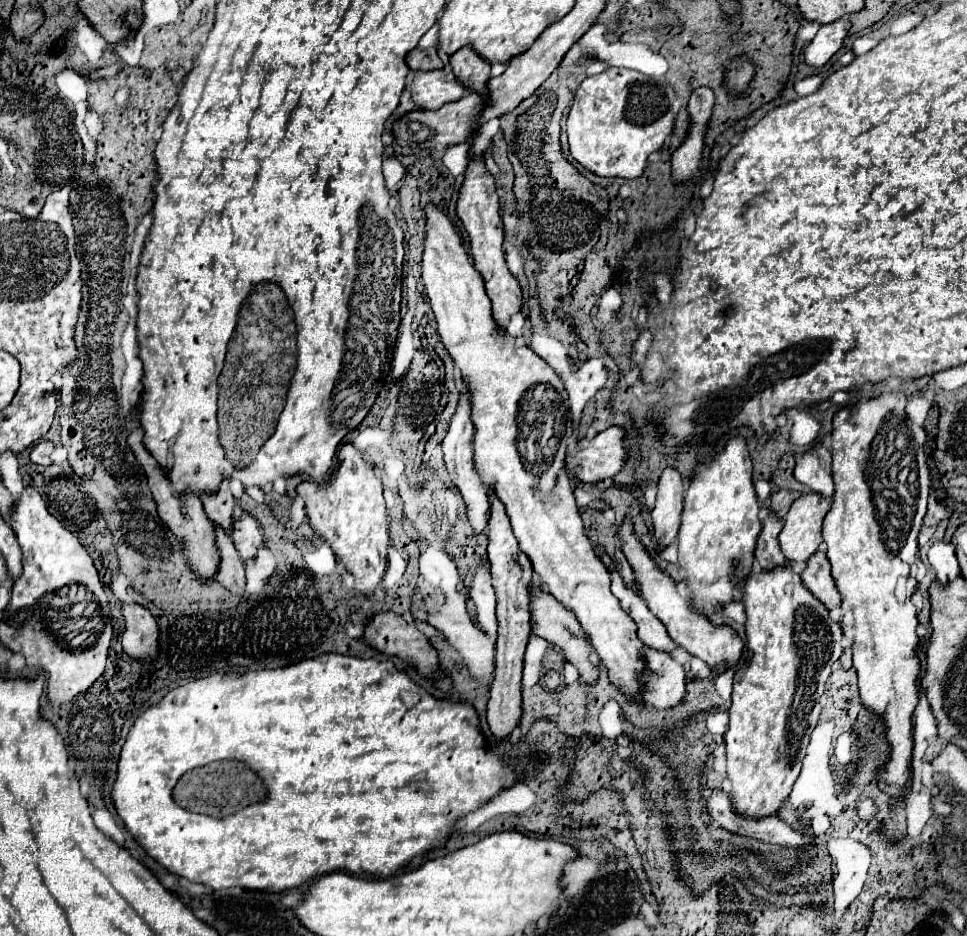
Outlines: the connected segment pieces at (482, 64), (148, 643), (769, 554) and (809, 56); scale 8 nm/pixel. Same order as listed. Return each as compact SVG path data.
M464 46L462 50L454 52L450 56L450 66L456 78L464 82L470 90L486 94L486 82L490 78L490 62L482 60L482 56L476 54L470 46Z
M124 604L126 630L122 636L122 646L130 658L138 658L138 662L150 662L150 658L158 656L160 650L160 630L152 614L136 604Z
M768 510L764 522L762 522L762 530L758 534L758 542L756 542L756 550L754 556L760 562L762 570L770 570L778 564L784 562L784 554L778 546L778 532L782 530L782 522L776 516L776 512Z
M844 16L832 24L822 24L818 34L814 36L814 40L804 50L806 64L824 66L842 48L848 30L850 30L848 16Z

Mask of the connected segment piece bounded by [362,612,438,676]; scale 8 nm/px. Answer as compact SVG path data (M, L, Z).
M378 612L374 614L366 628L364 628L364 642L378 650L378 652L384 652L388 656L400 656L400 658L406 658L410 660L410 664L414 664L424 676L434 676L436 670L438 670L438 658L436 658L436 650L432 648L432 644L428 642L428 638L424 636L424 632L414 624L414 622L408 622L404 616L400 614L394 614L394 612Z

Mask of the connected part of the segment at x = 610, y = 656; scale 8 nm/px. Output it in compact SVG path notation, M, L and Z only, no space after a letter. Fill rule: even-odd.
M430 202L424 208L424 220L422 280L438 322L440 340L468 384L466 390L462 382L460 400L450 430L442 442L446 468L452 484L464 496L468 520L476 532L488 534L486 522L490 500L488 490L482 490L484 482L484 486L494 488L504 502L520 550L530 558L534 572L542 576L544 588L552 594L550 596L542 590L532 592L532 596L538 596L532 598L532 618L536 622L534 634L560 646L566 652L568 662L578 668L582 682L594 684L598 672L594 668L596 658L590 658L592 652L586 644L588 634L596 654L608 668L612 684L624 694L640 700L636 672L644 668L644 646L636 636L636 622L610 592L610 574L594 554L594 546L584 532L564 466L566 440L572 434L566 388L546 360L526 346L516 348L516 340L494 324L484 280L472 266L472 260L446 212ZM470 394L474 422L470 418ZM474 462L482 482L478 482L478 474L474 474ZM580 626L586 634L580 632Z

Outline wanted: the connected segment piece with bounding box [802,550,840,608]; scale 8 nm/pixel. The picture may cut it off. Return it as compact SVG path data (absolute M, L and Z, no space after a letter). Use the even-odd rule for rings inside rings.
M818 550L814 558L806 562L806 568L802 572L802 582L818 600L824 602L826 608L834 608L840 604L838 588L834 586L834 576L830 570L830 562L826 558L826 552Z

